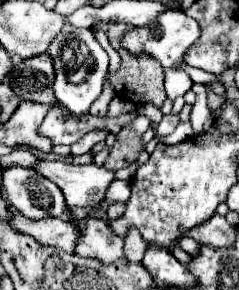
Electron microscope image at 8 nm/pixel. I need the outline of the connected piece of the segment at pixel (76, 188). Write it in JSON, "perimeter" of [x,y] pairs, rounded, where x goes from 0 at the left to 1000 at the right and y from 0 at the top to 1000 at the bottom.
{"perimeter":[[[176,548],[134,569],[142,590],[167,590],[192,617],[234,631],[285,707],[402,707],[435,686],[444,645],[477,617],[477,597],[402,576],[393,562],[377,569],[310,569],[310,562],[268,562],[268,555],[209,555]]]}

